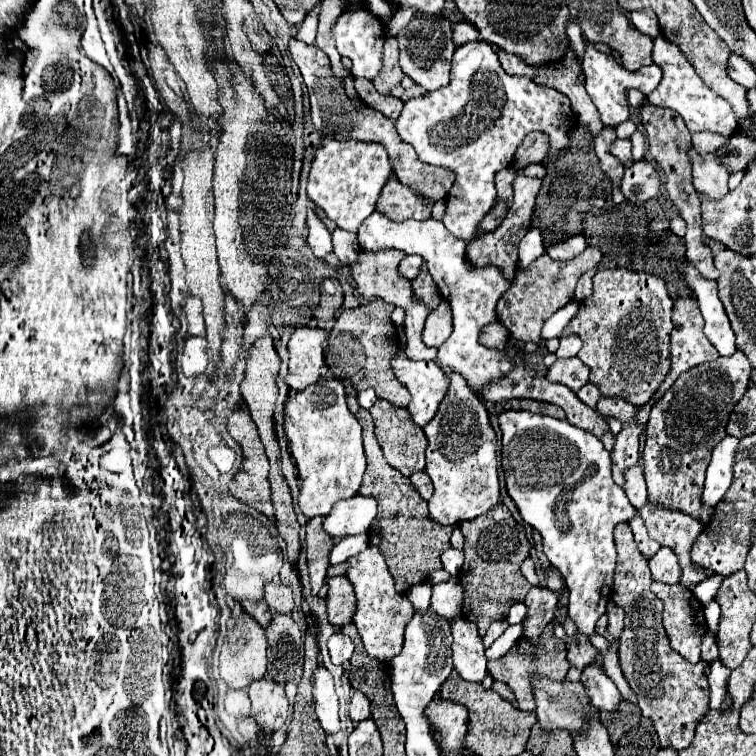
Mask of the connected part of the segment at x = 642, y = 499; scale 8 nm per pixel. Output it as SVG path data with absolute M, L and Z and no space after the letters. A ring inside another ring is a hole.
M633 467L631 471L627 471L627 487L625 493L631 501L631 505L635 509L641 509L643 505L647 505L647 485L645 485L645 475L641 467Z

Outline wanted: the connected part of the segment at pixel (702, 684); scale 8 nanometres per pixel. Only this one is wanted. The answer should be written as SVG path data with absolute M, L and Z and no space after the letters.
M627 523L615 527L617 565L613 601L625 611L625 631L619 639L619 665L629 687L637 695L637 705L641 713L655 723L661 747L675 747L679 751L687 749L695 737L699 721L709 713L709 683L703 673L709 663L699 665L687 663L669 645L665 629L661 625L663 601L651 593L651 571L647 559L639 553L633 533Z

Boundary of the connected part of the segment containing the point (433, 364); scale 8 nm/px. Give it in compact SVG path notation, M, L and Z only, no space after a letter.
M403 345L393 359L393 371L401 383L411 391L411 403L407 409L411 411L413 421L419 427L425 427L439 409L445 399L451 379L441 369L437 361L411 361L403 353Z

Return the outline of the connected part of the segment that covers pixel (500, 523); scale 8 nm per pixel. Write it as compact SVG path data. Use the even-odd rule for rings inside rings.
M499 503L495 511L487 515L479 515L467 523L459 525L461 533L465 535L465 563L459 571L459 581L463 585L463 617L477 623L481 637L489 629L491 623L501 621L507 617L513 603L523 601L531 585L521 573L521 563L529 557L531 543L525 535L521 523L517 523L511 511Z

